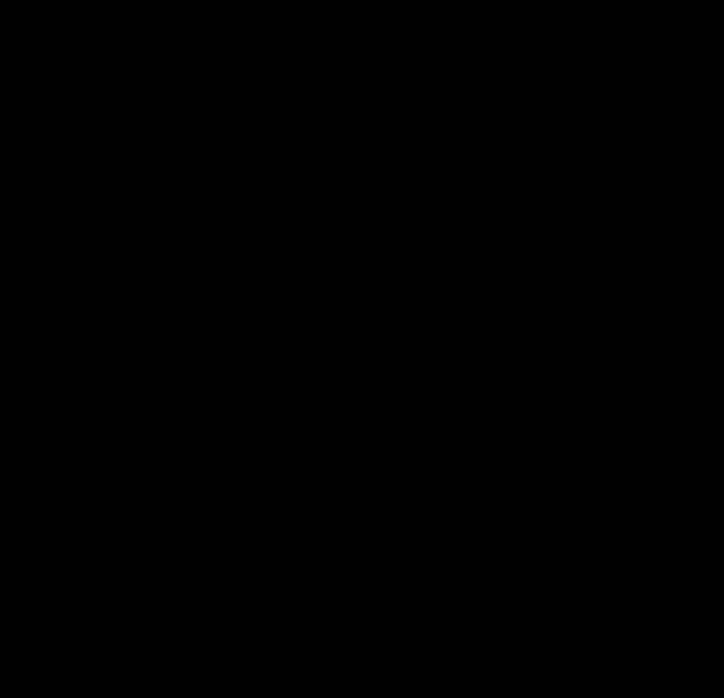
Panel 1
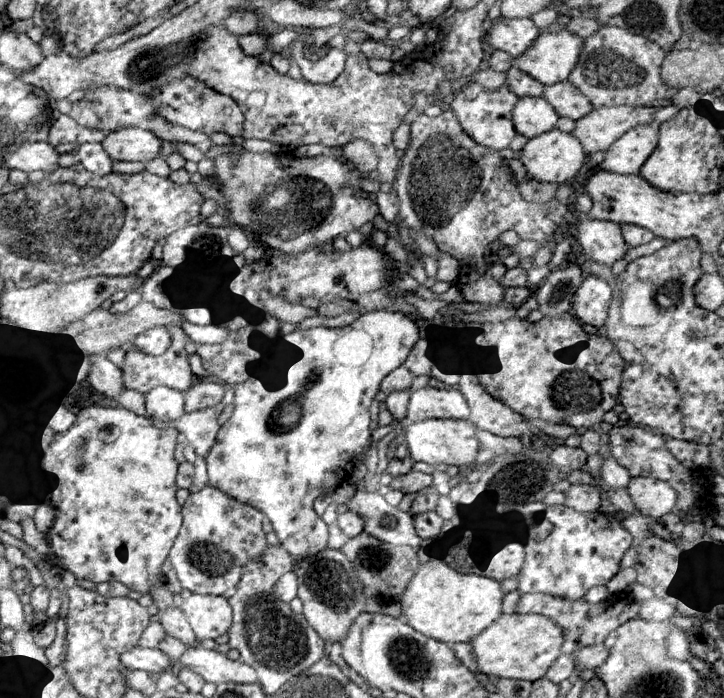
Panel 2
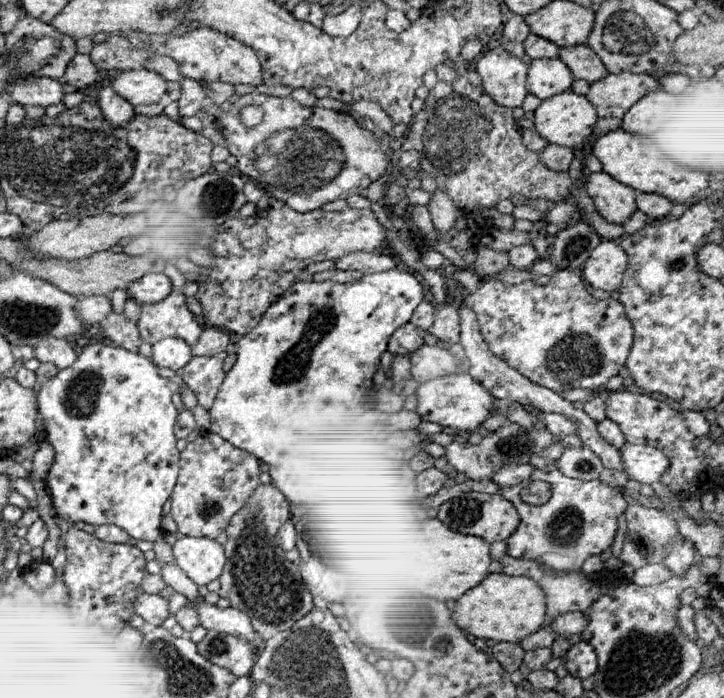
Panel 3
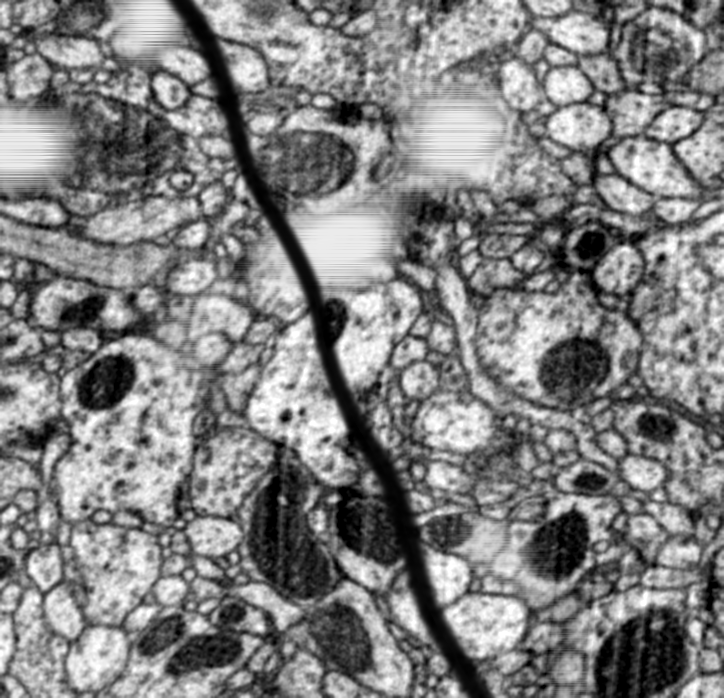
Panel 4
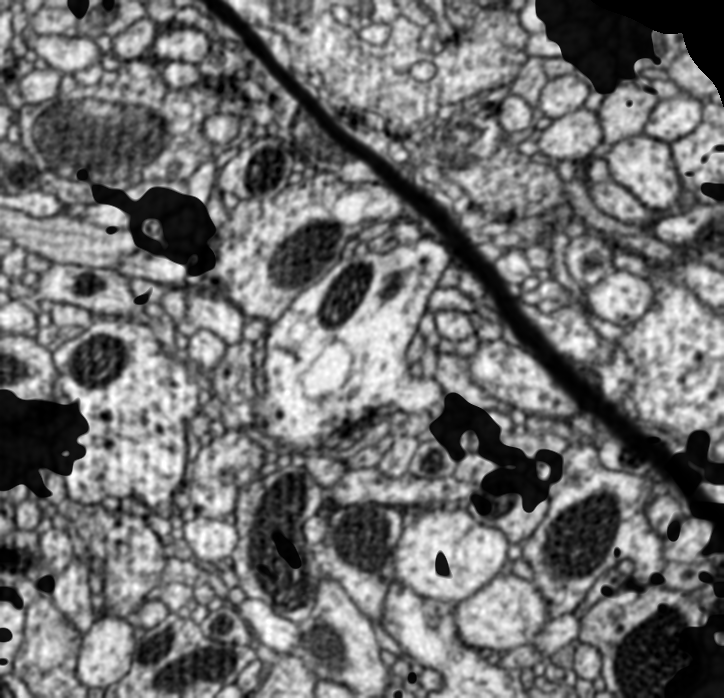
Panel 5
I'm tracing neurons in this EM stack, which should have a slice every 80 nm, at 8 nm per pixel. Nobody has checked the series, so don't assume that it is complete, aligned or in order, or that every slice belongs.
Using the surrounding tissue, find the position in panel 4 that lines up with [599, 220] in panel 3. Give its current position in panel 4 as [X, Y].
[611, 223]

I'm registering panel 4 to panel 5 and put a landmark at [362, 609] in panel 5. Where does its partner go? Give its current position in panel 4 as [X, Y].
[376, 597]

